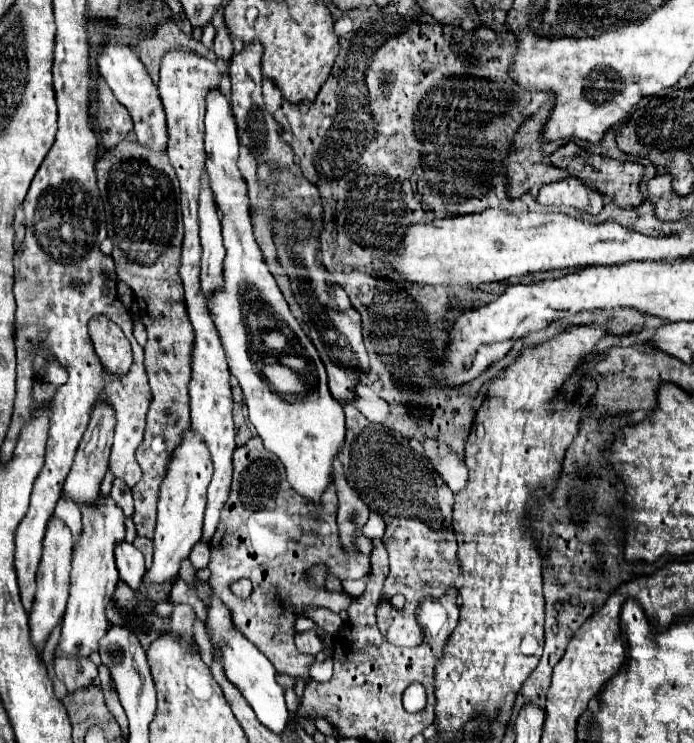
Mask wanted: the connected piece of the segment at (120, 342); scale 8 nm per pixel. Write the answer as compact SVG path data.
M94 316L90 320L90 338L102 364L116 374L128 372L132 366L132 349L120 328L106 316Z

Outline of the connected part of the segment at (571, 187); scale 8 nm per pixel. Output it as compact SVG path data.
M564 178L560 182L542 186L536 200L544 206L570 206L588 214L598 214L604 208L604 196L588 190L588 186L576 178Z

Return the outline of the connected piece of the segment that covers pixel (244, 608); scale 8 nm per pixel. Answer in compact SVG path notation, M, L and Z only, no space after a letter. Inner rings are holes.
M250 438L244 446L234 450L234 476L230 496L222 508L220 524L210 540L210 588L212 594L232 610L236 628L274 664L278 672L286 672L292 678L302 676L306 682L308 666L314 656L302 654L294 646L294 622L302 616L304 604L318 600L318 606L326 606L332 612L346 610L352 596L346 592L326 592L312 588L306 574L312 566L324 564L328 574L338 578L362 578L370 572L370 556L362 552L348 552L340 544L340 532L336 526L338 498L336 488L330 484L324 492L324 506L310 504L300 496L286 480L282 462L262 446L262 440ZM248 578L254 586L250 598L238 598L232 594L230 584L234 580Z

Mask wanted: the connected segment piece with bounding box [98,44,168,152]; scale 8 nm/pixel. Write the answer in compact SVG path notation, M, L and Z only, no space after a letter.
M122 44L104 46L98 56L98 68L100 68L100 76L106 80L116 100L130 112L134 120L134 132L140 138L140 144L154 152L166 150L168 134L166 134L166 116L164 116L160 92L158 92L158 86L152 82L150 74L146 72L144 64L140 62L140 58L128 46L122 46Z

